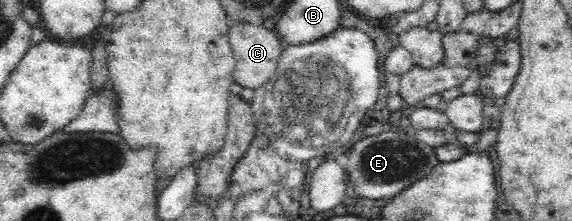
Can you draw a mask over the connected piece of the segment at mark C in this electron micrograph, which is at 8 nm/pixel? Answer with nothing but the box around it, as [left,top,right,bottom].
[228,22,285,90]

